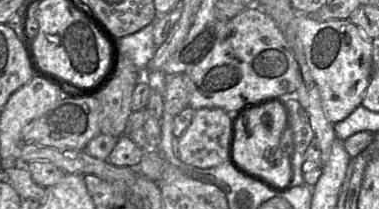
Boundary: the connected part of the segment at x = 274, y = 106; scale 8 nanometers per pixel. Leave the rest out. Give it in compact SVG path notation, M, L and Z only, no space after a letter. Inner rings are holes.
M276 102L261 104L244 114L236 123L234 159L244 168L255 172L276 186L283 186L291 169L291 156L280 147L280 138L284 126L284 111Z

